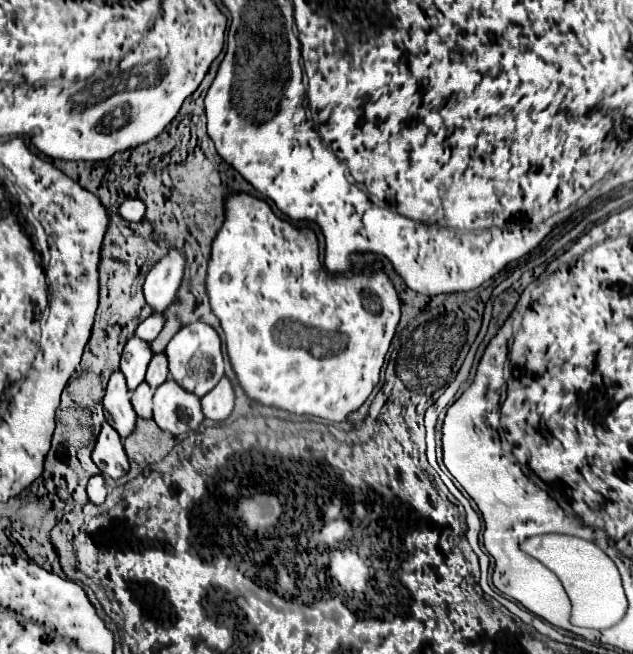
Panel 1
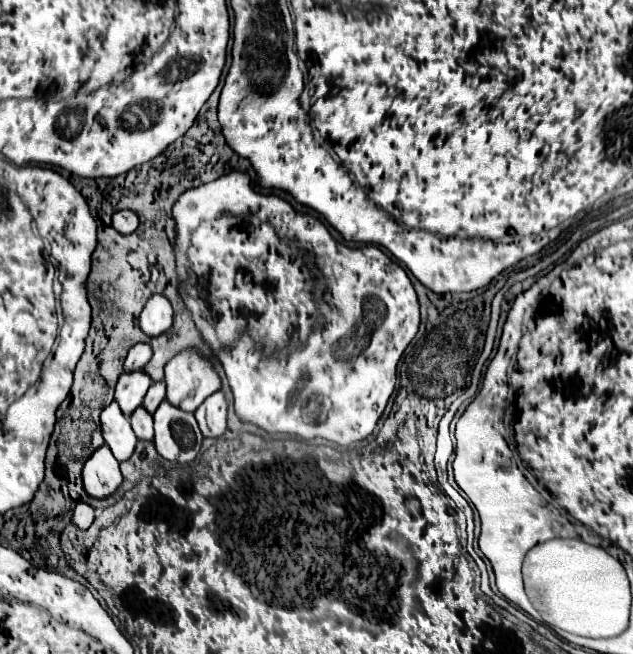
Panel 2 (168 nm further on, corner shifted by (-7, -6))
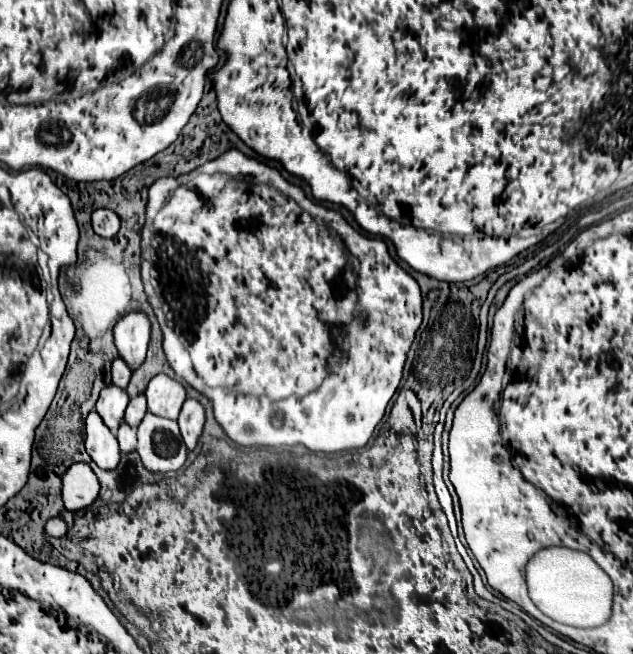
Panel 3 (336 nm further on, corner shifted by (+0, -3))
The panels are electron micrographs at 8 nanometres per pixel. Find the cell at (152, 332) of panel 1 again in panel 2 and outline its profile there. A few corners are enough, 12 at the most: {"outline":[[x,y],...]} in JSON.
{"outline":[[137,342],[129,348],[125,370],[139,370],[151,358],[151,346]]}

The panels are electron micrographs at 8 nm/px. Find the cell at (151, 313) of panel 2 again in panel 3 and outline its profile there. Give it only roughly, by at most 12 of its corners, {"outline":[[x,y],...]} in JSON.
{"outline":[[128,313],[114,327],[118,355],[136,371],[150,341],[144,313]]}

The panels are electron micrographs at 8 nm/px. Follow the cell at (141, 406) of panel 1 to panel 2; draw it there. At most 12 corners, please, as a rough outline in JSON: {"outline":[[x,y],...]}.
{"outline":[[143,406],[131,414],[137,438],[153,440],[153,416]]}

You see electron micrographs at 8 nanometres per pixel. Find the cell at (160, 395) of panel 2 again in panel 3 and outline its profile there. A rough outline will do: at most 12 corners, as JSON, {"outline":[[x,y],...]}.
{"outline":[[132,397],[124,421],[136,429],[146,415],[146,397]]}

